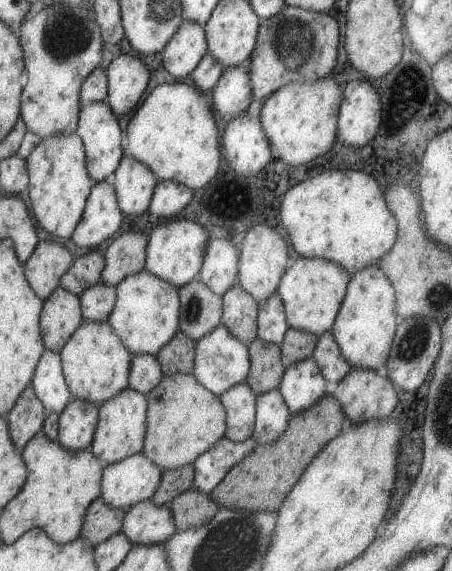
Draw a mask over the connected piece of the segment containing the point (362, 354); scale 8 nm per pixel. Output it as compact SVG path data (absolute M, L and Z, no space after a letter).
M379 264L369 265L351 275L336 321L331 329L344 357L352 367L361 367L387 375L387 361L401 321L396 311L395 289Z

